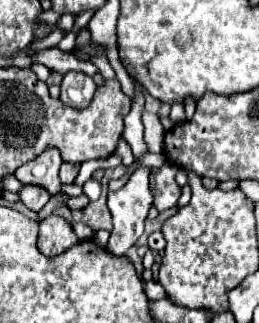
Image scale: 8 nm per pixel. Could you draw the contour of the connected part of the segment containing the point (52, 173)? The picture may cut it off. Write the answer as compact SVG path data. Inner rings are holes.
M48 147L40 157L22 165L16 171L16 179L22 185L38 185L38 187L50 191L52 197L64 195L62 183L60 183L60 177L58 177L60 165L62 165L62 159L60 159L58 149Z

